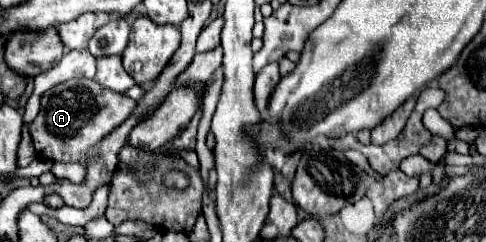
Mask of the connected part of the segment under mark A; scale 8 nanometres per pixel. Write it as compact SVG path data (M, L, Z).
M72 78L66 80L42 96L38 118L30 126L34 148L42 158L54 162L82 162L86 152L96 146L108 132L124 124L136 110L138 102L102 88L96 80Z

